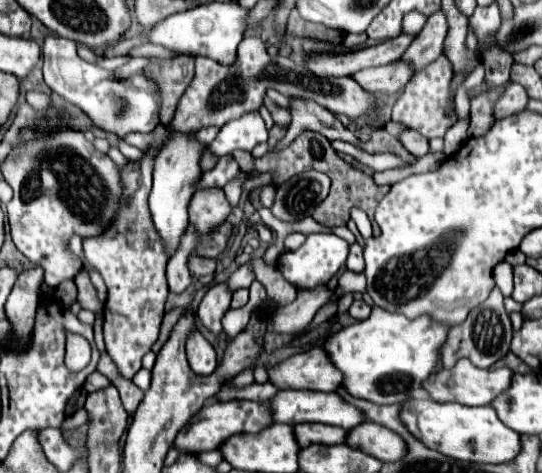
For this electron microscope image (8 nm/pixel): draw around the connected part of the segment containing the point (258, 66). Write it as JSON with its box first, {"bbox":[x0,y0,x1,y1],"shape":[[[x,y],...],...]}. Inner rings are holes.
{"bbox":[171,37,375,133],"shape":[[[245,37],[239,45],[237,61],[229,67],[213,59],[197,57],[195,77],[177,105],[171,129],[193,133],[209,125],[223,127],[231,119],[237,119],[249,111],[259,111],[269,89],[275,89],[289,99],[313,99],[317,105],[329,109],[331,113],[347,115],[351,119],[367,117],[375,107],[371,93],[361,91],[361,87],[351,77],[317,79],[315,73],[309,73],[307,67],[289,57],[269,57],[265,43],[259,37]]]}

